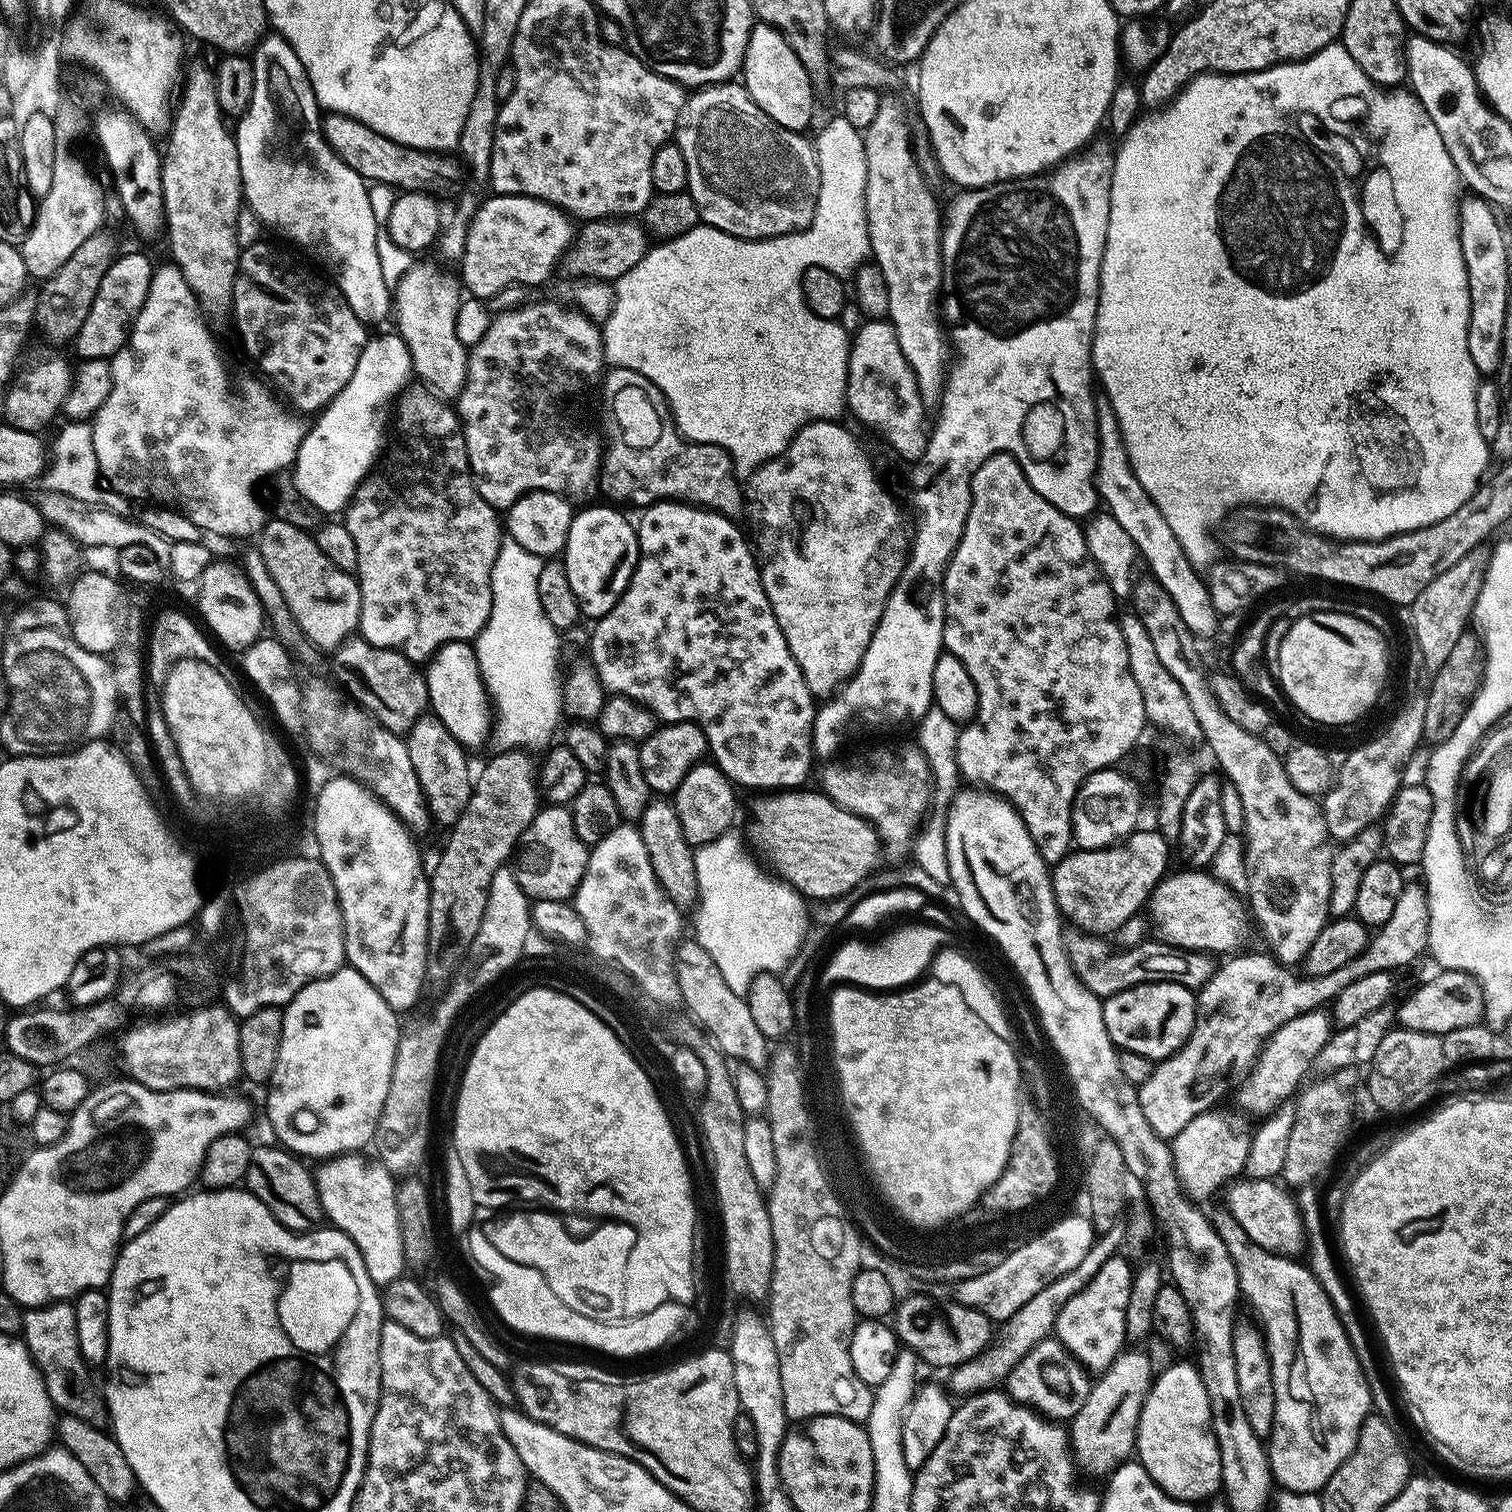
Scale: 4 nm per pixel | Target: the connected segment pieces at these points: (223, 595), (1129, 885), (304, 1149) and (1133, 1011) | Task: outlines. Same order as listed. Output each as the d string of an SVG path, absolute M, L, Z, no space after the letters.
M212 562L199 578L200 588L200 616L208 623L207 631L228 648L243 650L250 647L255 640L261 639L264 626L266 628L266 615L261 604L244 577L239 567L228 564Z
M1137 830L1123 846L1069 851L1050 872L1057 908L1072 919L1069 921L1073 925L1085 930L1118 927L1124 912L1132 916L1149 903L1152 892L1169 871L1168 848L1170 842L1161 832Z
M343 966L321 980L311 981L298 990L296 997L283 1009L282 1042L278 1062L267 1085L268 1120L279 1143L301 1157L335 1158L356 1154L373 1143L376 1127L390 1090L390 1078L396 1061L402 1029L398 1014L350 966Z
M1139 984L1107 997L1102 1018L1117 1049L1159 1062L1174 1055L1187 1042L1195 1024L1196 999L1193 989L1181 984Z

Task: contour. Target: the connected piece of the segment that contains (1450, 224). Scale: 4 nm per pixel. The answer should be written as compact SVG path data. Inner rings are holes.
M1343 43L1327 44L1305 60L1294 60L1290 64L1276 64L1261 72L1239 74L1205 74L1196 76L1185 86L1180 95L1167 106L1161 107L1150 120L1135 123L1123 137L1120 153L1115 153L1112 168L1112 193L1110 194L1110 222L1106 230L1106 246L1100 267L1100 301L1096 311L1096 333L1092 336L1092 366L1098 377L1099 387L1109 396L1117 414L1118 426L1129 454L1130 466L1143 490L1153 499L1155 506L1166 518L1178 542L1185 546L1196 546L1194 560L1204 566L1213 559L1212 540L1208 531L1215 529L1229 512L1245 506L1261 508L1284 508L1297 516L1305 528L1321 536L1335 538L1340 532L1384 532L1387 536L1398 536L1402 532L1413 532L1428 528L1432 523L1428 516L1450 518L1471 500L1477 488L1485 479L1490 457L1489 441L1482 438L1474 411L1474 394L1482 375L1475 368L1467 346L1467 324L1470 322L1470 293L1467 285L1466 264L1459 245L1459 206L1462 197L1460 174L1443 145L1438 128L1429 114L1411 91L1394 90L1386 93L1378 90L1369 76L1360 69L1358 62L1350 58Z

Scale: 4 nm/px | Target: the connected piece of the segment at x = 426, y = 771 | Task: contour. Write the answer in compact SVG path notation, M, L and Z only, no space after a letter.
M434 714L420 717L406 734L406 744L431 819L445 828L452 827L466 808L473 790L474 778L472 772L470 774L467 751Z

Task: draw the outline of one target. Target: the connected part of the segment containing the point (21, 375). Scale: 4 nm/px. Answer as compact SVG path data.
M40 348L37 352L32 352L28 356L28 365L24 369L17 371L13 375L4 396L4 416L3 419L11 424L13 428L23 432L43 433L43 428L51 422L57 415L61 415L66 398L72 389L72 378L74 375L73 365L68 365L68 360L60 352L55 352L52 348Z

